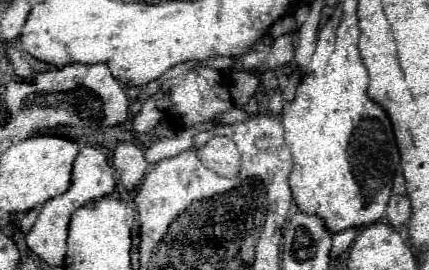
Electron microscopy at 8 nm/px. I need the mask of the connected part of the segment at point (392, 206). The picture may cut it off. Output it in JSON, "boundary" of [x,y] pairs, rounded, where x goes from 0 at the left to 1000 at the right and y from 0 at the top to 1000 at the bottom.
{"boundary":[[[914,722],[900,767],[900,796],[918,841],[937,841],[956,811],[956,744],[942,722]]]}

